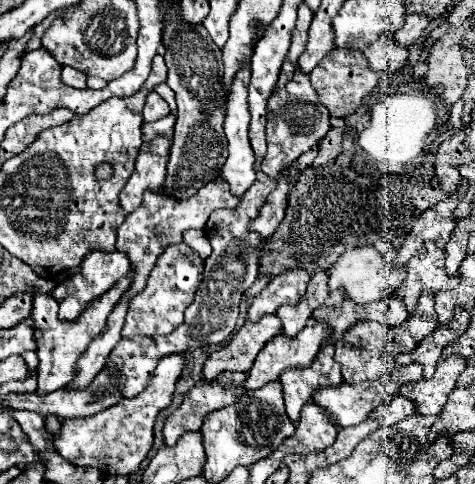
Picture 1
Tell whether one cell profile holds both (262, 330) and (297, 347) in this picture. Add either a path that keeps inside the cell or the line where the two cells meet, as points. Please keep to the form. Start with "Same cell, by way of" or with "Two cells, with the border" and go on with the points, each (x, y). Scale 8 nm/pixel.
Two cells, with the border (248, 373), (255, 364), (255, 359), (260, 350), (274, 336), (281, 335)

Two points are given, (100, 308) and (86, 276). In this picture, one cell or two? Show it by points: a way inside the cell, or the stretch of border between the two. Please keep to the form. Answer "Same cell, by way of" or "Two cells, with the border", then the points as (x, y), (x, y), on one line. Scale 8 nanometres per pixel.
Two cells, with the border (62, 320), (64, 322), (77, 320), (80, 314), (88, 307), (88, 304), (109, 292), (112, 286), (117, 284), (118, 280), (121, 280), (128, 272)

